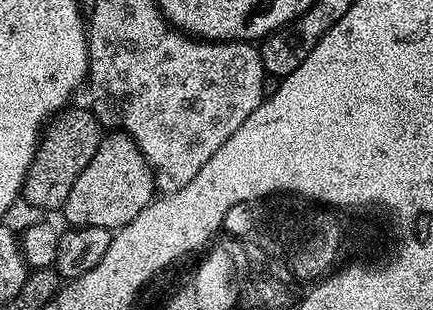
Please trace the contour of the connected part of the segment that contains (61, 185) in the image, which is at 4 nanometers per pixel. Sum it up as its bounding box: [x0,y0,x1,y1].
[22,108,102,212]

